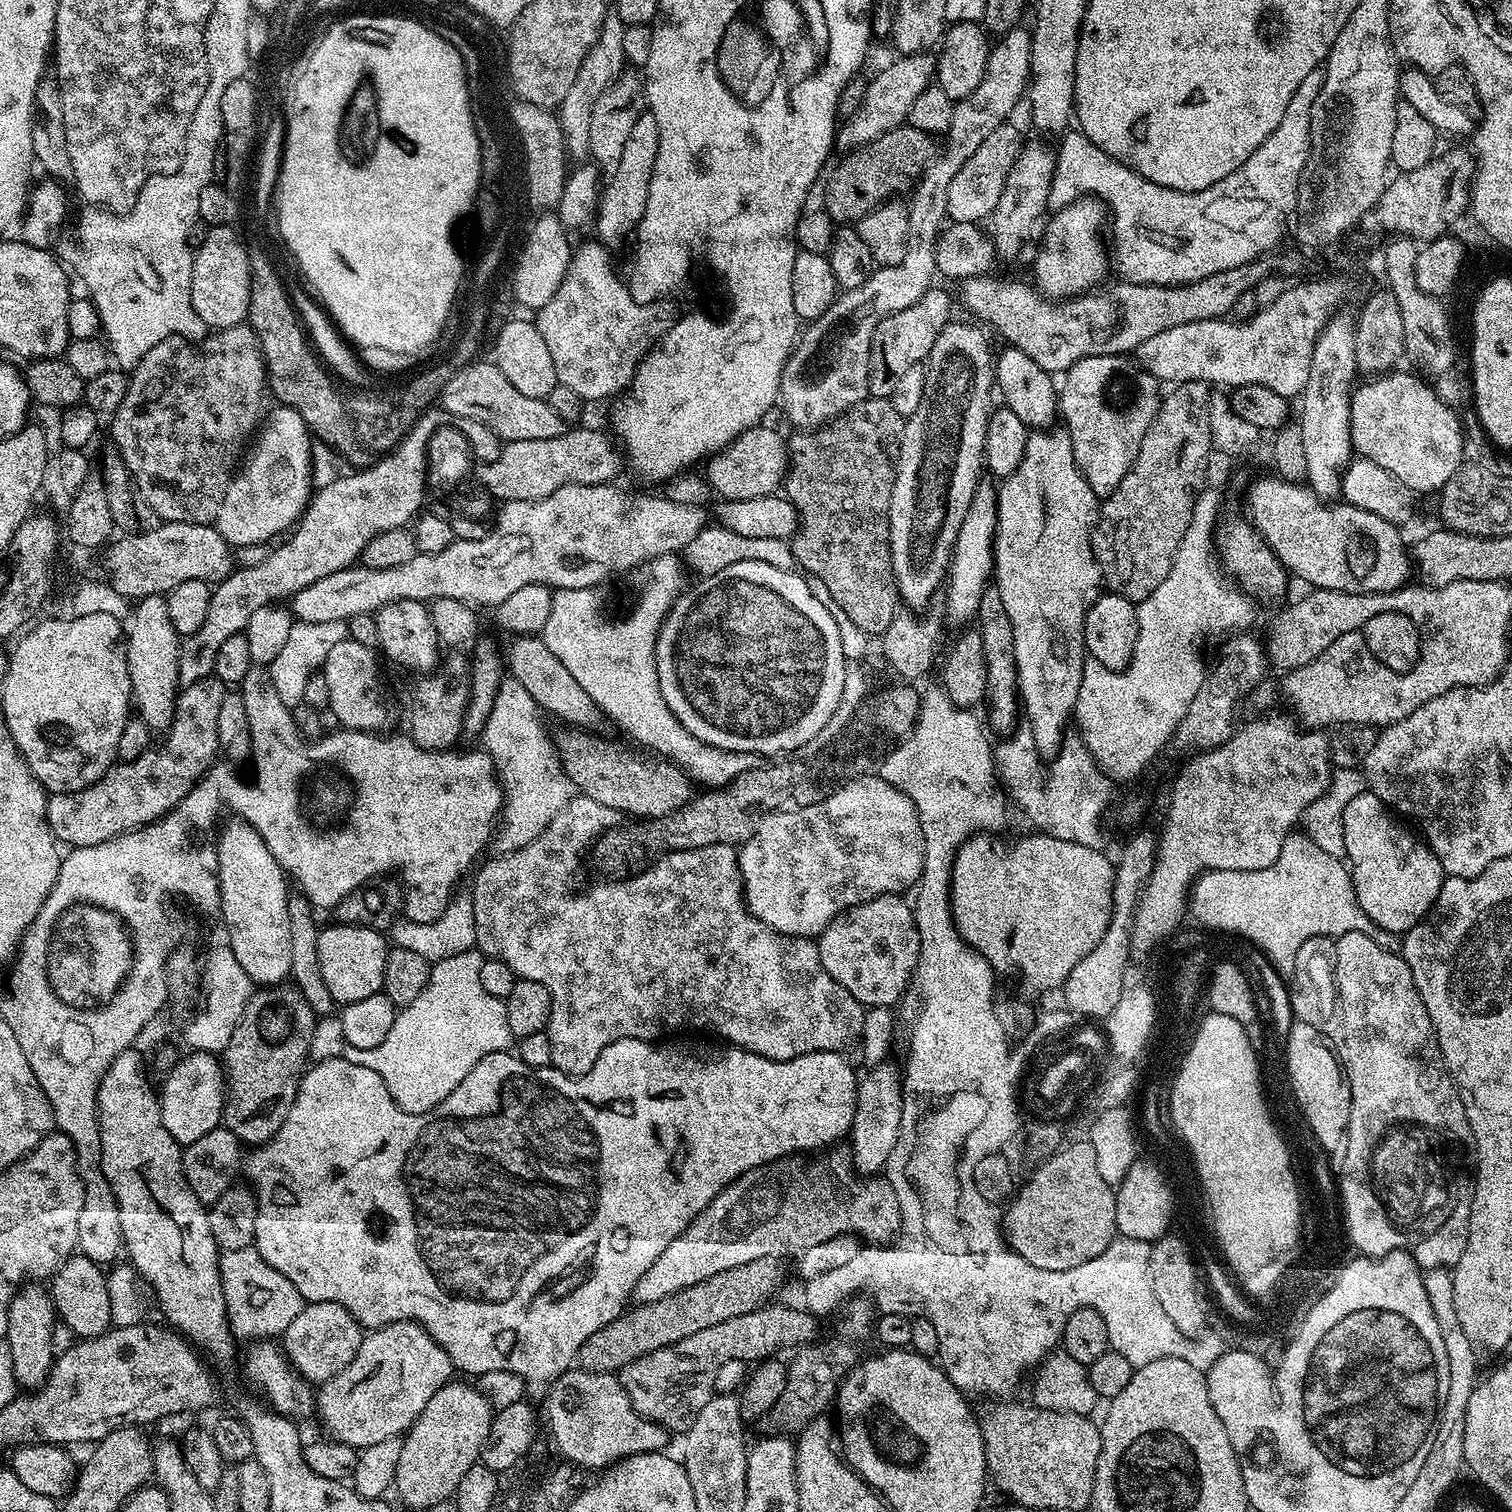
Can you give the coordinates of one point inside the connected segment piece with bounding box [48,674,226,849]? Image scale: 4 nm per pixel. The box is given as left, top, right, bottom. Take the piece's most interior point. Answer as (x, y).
(133, 793)

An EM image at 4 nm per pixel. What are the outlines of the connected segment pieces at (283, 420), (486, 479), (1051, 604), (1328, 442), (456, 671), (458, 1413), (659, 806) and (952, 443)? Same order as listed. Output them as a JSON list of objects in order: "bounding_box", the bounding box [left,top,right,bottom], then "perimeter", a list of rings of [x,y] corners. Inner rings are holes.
[{"bounding_box":[214,405,314,547],"perimeter":[[[279,405],[269,415],[265,415],[243,462],[227,486],[214,521],[214,527],[231,547],[262,544],[284,530],[286,532],[291,529],[299,521],[314,488],[310,442],[312,443],[311,433],[302,421],[302,416],[293,408]]]},{"bounding_box":[478,427,622,499],"perimeter":[[[569,427],[558,438],[509,440],[500,449],[499,458],[480,466],[478,478],[493,499],[542,499],[567,484],[607,484],[615,481],[622,468],[617,445],[592,428]]]},{"bounding_box":[994,426,1102,758],"perimeter":[[[1053,426],[1047,430],[1036,430],[1029,435],[1024,447],[1024,457],[1014,470],[1014,474],[1003,477],[996,494],[996,509],[998,510],[998,522],[996,523],[996,547],[994,549],[994,586],[998,595],[1002,597],[1002,603],[1006,614],[1010,618],[1010,627],[1014,630],[1014,662],[1018,670],[1018,686],[1020,687],[1020,702],[1023,715],[1026,717],[1026,727],[1032,732],[1034,746],[1042,758],[1051,758],[1060,753],[1064,745],[1066,733],[1070,728],[1070,717],[1076,711],[1076,699],[1078,690],[1082,686],[1084,677],[1084,661],[1086,649],[1084,646],[1084,619],[1090,610],[1090,606],[1102,595],[1102,577],[1100,567],[1092,553],[1092,525],[1096,523],[1101,501],[1090,490],[1090,482],[1078,470],[1078,462],[1074,462],[1074,446],[1070,442],[1070,434],[1063,426]]]},{"bounding_box":[1298,314,1358,502],"perimeter":[[[1337,314],[1329,320],[1316,340],[1314,354],[1310,358],[1310,378],[1306,378],[1304,391],[1298,397],[1298,423],[1302,430],[1308,475],[1306,483],[1324,502],[1335,501],[1341,495],[1340,477],[1354,459],[1350,434],[1350,402],[1357,383],[1356,376],[1358,377],[1354,358],[1355,333],[1356,326],[1351,315]]]},{"bounding_box":[407,654,469,752],"perimeter":[[[448,654],[441,659],[438,670],[421,675],[408,704],[407,735],[422,750],[443,752],[464,732],[464,715],[468,705],[469,657],[464,654]],[[452,655],[452,656],[448,656]],[[464,655],[464,656],[460,656]]]},{"bounding_box":[394,1383,493,1508],"perimeter":[[[456,1383],[444,1384],[442,1390],[426,1402],[426,1410],[418,1414],[403,1437],[394,1492],[408,1508],[436,1508],[443,1500],[451,1501],[459,1482],[479,1461],[486,1434],[490,1434],[493,1404],[475,1383]]]},{"bounding_box":[554,730,693,818],"perimeter":[[[592,730],[564,731],[568,732],[555,733],[554,743],[556,751],[560,753],[560,761],[564,764],[564,772],[579,795],[594,798],[594,802],[602,802],[602,806],[619,812],[625,817],[636,816],[632,818],[663,818],[671,815],[672,812],[679,811],[680,808],[688,807],[693,799],[693,781],[688,773],[673,764],[671,759],[657,758],[655,755],[645,754],[635,747],[632,747],[633,749],[623,748],[622,745],[615,744],[612,740],[603,740],[602,737],[595,736],[597,733]]]},{"bounding_box":[888,322,994,610],"perimeter":[[[950,322],[945,326],[942,330],[942,334],[938,334],[938,342],[934,342],[934,346],[930,350],[930,354],[928,355],[926,361],[926,367],[924,368],[924,393],[922,394],[922,398],[920,399],[920,405],[918,406],[918,410],[914,410],[914,414],[910,417],[907,417],[905,426],[904,426],[904,434],[900,437],[900,455],[898,457],[898,463],[896,465],[896,481],[892,483],[892,497],[890,498],[890,514],[888,517],[890,518],[890,562],[892,563],[892,569],[894,570],[894,578],[896,579],[896,591],[898,593],[899,599],[901,601],[904,600],[909,609],[912,610],[924,610],[928,603],[932,600],[932,595],[936,592],[936,587],[941,587],[941,584],[945,581],[946,573],[948,570],[948,565],[952,558],[952,548],[956,545],[956,539],[958,538],[958,530],[962,526],[962,522],[966,518],[966,510],[970,510],[970,498],[974,498],[974,490],[981,483],[980,480],[980,468],[982,472],[982,465],[984,464],[984,425],[988,422],[988,417],[990,415],[990,407],[988,408],[988,399],[991,396],[994,396],[994,356],[993,353],[988,353],[988,340],[983,336],[982,333],[979,332],[981,329],[977,327],[975,323],[972,324],[956,324],[957,322]]]}]

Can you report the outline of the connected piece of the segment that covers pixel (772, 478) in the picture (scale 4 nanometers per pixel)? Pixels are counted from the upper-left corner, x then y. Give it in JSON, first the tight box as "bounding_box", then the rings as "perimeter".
{"bounding_box":[706,428,788,500],"perimeter":[[[747,428],[706,461],[706,479],[720,500],[741,500],[771,496],[783,485],[788,474],[788,445],[785,437],[772,428]]]}

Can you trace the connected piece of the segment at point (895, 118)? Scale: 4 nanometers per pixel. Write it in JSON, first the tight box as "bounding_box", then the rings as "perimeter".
{"bounding_box":[835,52,936,154],"perimeter":[[[919,52],[913,56],[900,56],[893,64],[888,64],[875,77],[868,81],[866,98],[858,106],[855,115],[847,117],[839,125],[835,147],[841,153],[848,154],[853,150],[882,138],[890,130],[901,127],[910,114],[910,106],[918,99],[918,94],[933,83],[936,74],[936,56],[932,52]]]}

